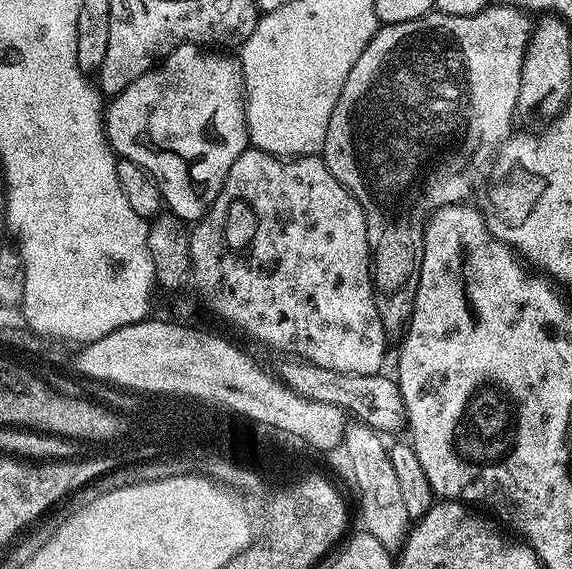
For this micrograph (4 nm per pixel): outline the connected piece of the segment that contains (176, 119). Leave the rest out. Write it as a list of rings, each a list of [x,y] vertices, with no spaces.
[[[196,45],[176,47],[140,79],[128,83],[124,91],[113,94],[104,109],[104,128],[111,149],[121,160],[136,163],[156,179],[165,208],[184,223],[201,221],[226,186],[232,163],[248,148],[242,62],[226,53]]]

